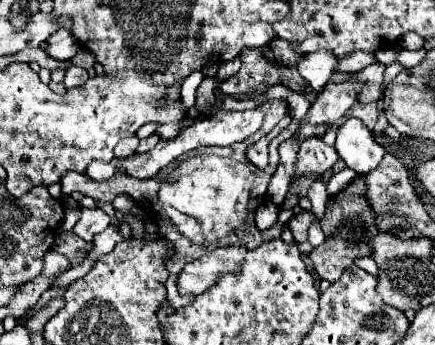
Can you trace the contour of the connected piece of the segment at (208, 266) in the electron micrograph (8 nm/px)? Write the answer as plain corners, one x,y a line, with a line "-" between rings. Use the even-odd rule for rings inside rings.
219,247
203,257
187,263
177,279
179,295
199,295
215,283
219,273
233,273
239,269
247,249
245,247

